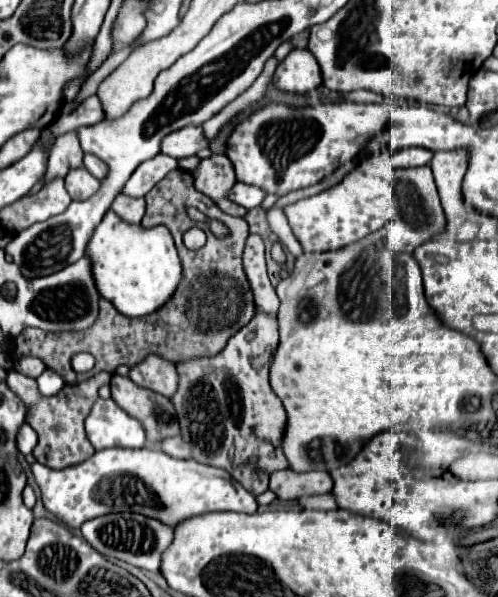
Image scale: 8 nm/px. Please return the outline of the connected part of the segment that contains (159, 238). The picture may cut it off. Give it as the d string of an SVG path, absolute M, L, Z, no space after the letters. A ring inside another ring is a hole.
M107 211L95 229L87 245L87 255L93 263L93 277L101 297L111 301L125 317L145 317L161 309L173 297L183 277L183 265L167 227L145 229L141 225L129 225L113 211Z

